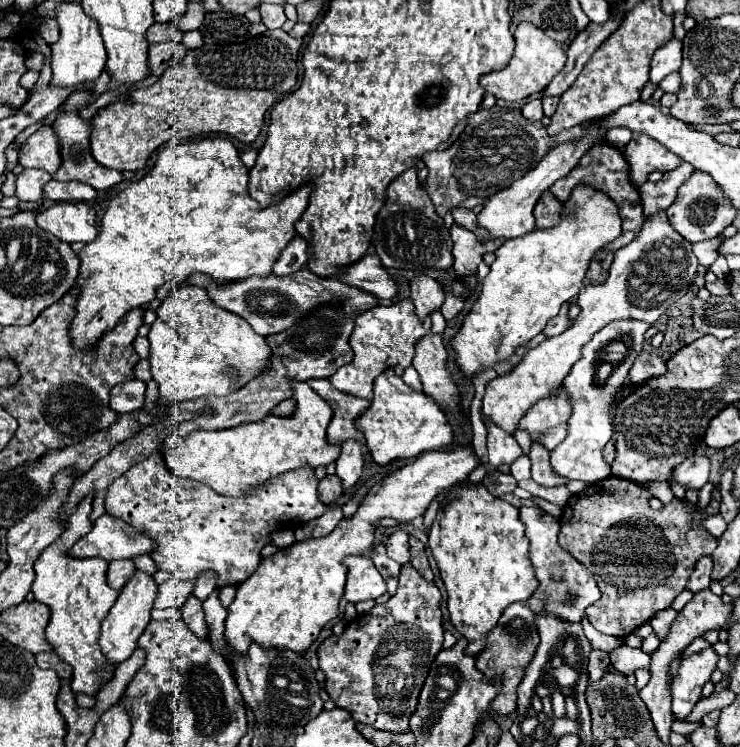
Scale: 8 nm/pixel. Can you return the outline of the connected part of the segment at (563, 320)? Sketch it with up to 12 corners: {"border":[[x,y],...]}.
{"border":[[563,304],[559,314],[549,320],[543,330],[545,336],[557,336],[569,326],[567,308]]}

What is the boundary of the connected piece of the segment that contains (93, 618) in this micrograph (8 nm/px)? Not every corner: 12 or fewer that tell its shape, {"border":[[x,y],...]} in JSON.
{"border":[[91,496],[35,562],[45,630],[73,668],[75,694],[97,696],[117,666],[101,622],[117,598],[99,558],[67,550],[91,530]]}

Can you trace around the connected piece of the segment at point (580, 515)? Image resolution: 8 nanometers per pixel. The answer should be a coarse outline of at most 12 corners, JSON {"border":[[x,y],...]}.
{"border":[[615,476],[571,496],[559,546],[625,638],[671,608],[717,538]]}

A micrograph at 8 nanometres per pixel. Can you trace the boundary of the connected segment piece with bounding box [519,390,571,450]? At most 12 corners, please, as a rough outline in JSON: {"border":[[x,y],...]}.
{"border":[[567,394],[541,400],[519,428],[553,450],[567,436]]}

